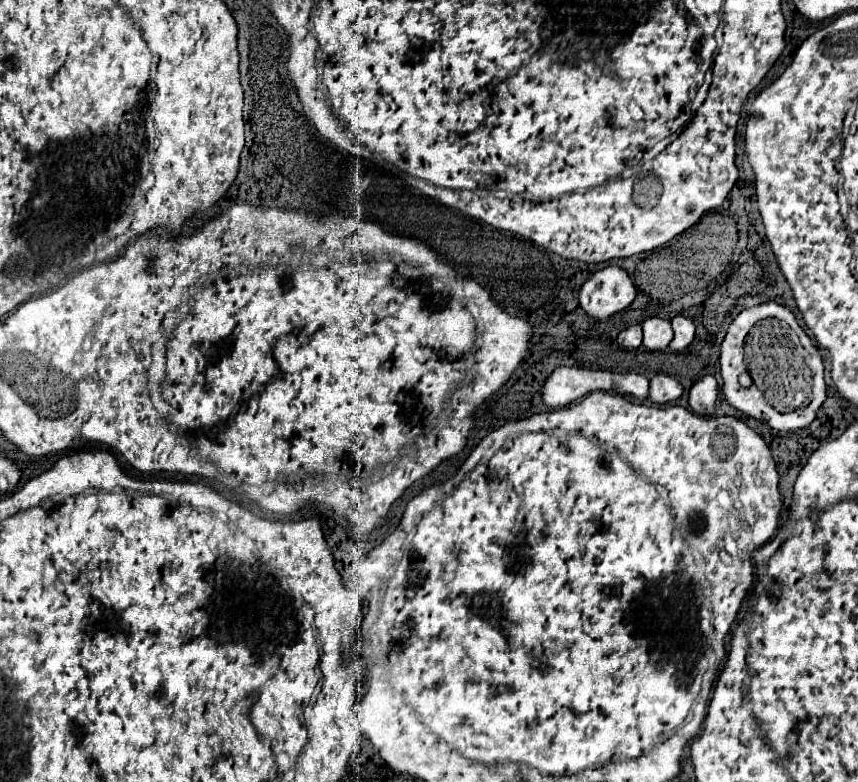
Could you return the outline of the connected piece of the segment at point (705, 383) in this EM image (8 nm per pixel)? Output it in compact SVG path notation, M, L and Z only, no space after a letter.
M702 376L690 388L690 408L696 414L712 414L718 400L718 382L714 376Z

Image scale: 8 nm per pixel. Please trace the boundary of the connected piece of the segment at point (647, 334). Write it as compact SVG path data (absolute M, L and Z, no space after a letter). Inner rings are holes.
M648 318L642 324L644 328L644 346L648 350L664 350L672 340L672 326L662 318Z

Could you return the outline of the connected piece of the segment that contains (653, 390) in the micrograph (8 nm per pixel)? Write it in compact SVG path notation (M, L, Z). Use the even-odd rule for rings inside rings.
M654 374L650 380L648 398L654 404L668 404L682 394L682 384L668 374Z

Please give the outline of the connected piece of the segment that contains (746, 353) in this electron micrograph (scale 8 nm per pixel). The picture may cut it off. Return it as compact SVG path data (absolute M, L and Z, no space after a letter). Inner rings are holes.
M768 300L764 304L752 306L752 308L744 308L730 324L726 338L720 346L720 374L722 374L722 394L724 398L742 414L756 418L756 420L764 420L768 422L772 428L776 430L800 430L804 426L808 426L814 418L818 408L822 406L822 402L826 400L826 384L824 384L824 366L822 366L822 356L818 352L818 348L812 344L812 340L808 338L808 334L800 328L800 324L796 322L794 314L774 302ZM742 372L748 372L752 376L752 386L744 388L738 382L738 376Z

